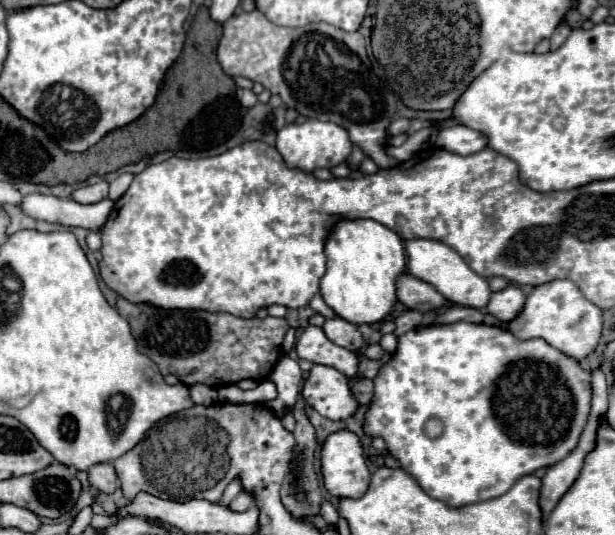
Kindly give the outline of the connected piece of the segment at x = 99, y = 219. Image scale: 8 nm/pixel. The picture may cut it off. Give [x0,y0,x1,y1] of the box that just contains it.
[22,195,112,231]

